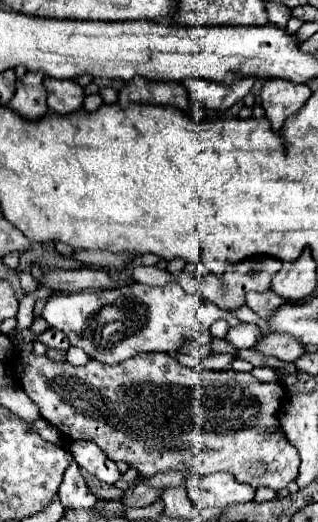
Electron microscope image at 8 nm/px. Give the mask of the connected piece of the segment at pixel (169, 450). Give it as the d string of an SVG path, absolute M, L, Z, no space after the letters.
M33 352L27 354L19 354L17 358L17 370L19 370L19 384L25 390L25 394L39 406L41 418L45 418L49 424L53 424L61 434L65 434L71 440L91 440L95 442L113 462L127 462L129 466L137 468L143 476L153 476L161 470L167 468L175 468L175 470L187 470L189 474L213 474L213 472L231 472L235 478L239 478L239 482L247 482L251 486L269 486L273 490L281 490L287 488L287 484L291 480L297 478L297 470L299 470L299 452L283 438L281 432L275 432L277 422L277 410L281 400L285 398L285 388L279 382L271 382L271 384L263 384L259 382L253 374L245 374L245 372L215 372L215 370L203 370L203 374L199 370L187 368L187 366L179 366L175 362L173 356L169 354L155 354L155 352L147 352L147 354L137 354L125 362L119 364L105 364L99 360L89 360L85 366L71 366L69 362L53 362L51 358L37 356Z

